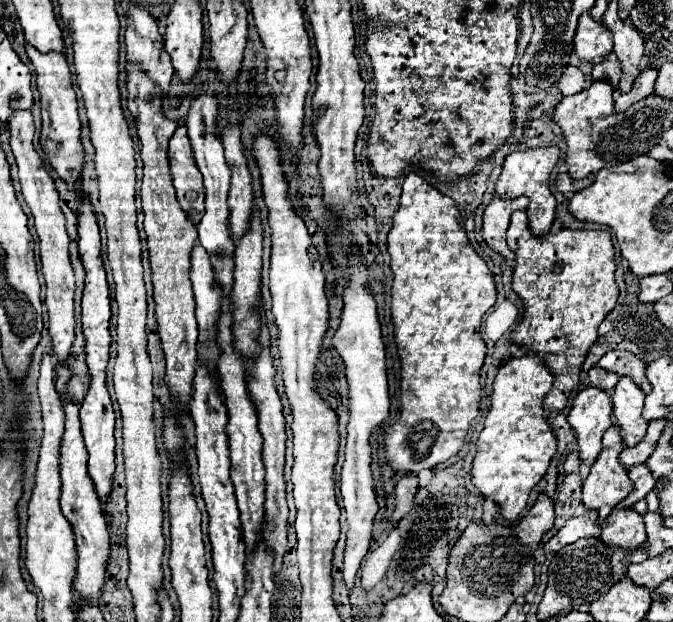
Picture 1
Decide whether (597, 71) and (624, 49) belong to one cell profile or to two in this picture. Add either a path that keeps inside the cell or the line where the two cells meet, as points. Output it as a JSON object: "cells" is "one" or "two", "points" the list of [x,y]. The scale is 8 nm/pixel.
{"cells":"two","points":[[613,53],[615,54],[615,57],[620,61],[622,71],[622,77],[620,78],[619,88],[617,89],[617,92]]}

